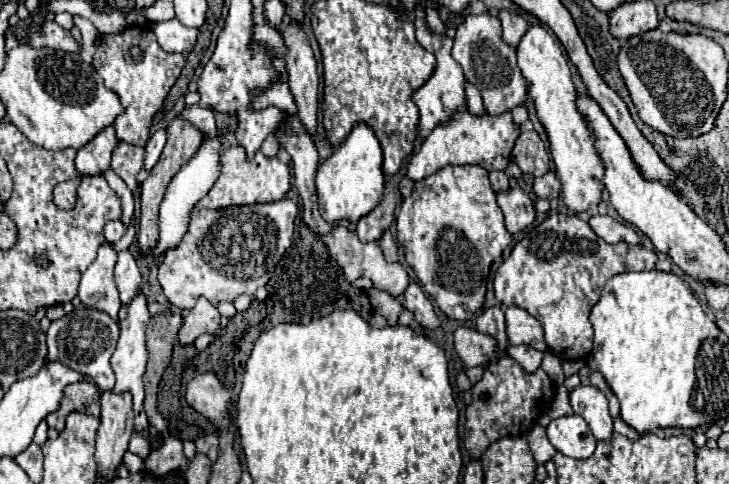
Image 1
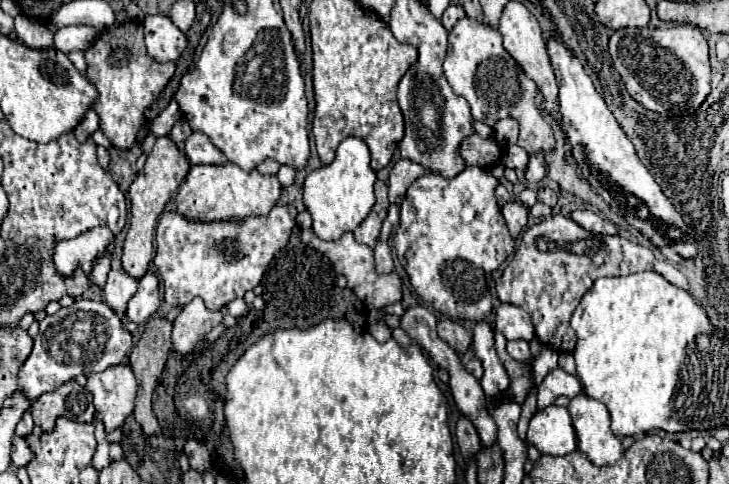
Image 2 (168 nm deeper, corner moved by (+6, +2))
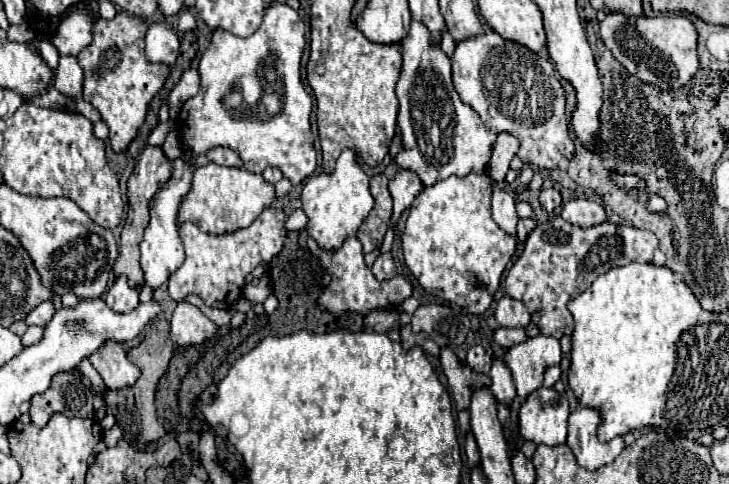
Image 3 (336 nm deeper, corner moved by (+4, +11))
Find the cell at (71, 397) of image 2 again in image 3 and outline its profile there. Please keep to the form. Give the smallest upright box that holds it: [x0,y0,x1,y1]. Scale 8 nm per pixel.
[31,373,93,427]

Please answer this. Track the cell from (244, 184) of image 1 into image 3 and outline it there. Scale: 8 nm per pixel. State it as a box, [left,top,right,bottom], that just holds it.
[179,163,275,235]

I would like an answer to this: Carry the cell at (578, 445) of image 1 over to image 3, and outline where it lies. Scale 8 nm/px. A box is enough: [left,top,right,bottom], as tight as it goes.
[519,389,569,445]

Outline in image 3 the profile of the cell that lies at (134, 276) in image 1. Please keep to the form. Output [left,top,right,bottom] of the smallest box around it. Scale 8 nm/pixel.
[105,277,139,313]

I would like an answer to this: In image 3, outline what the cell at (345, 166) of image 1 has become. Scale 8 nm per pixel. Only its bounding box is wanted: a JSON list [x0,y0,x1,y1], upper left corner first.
[301,149,373,249]

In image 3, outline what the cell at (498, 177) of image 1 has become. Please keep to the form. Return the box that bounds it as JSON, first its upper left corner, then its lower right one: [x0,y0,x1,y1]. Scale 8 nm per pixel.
[491,189,519,235]

